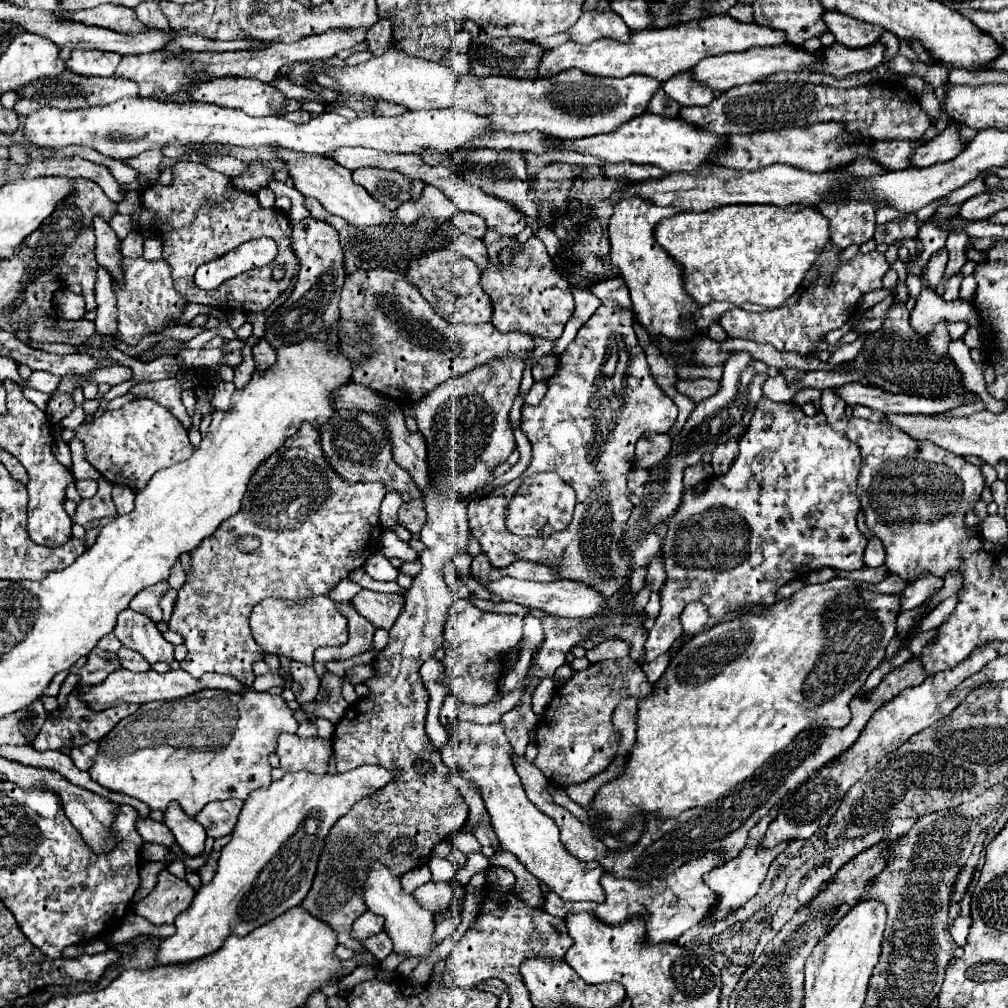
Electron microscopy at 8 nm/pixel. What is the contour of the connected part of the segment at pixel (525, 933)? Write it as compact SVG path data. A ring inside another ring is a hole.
M489 892L485 902L479 908L479 914L471 928L457 942L457 948L451 952L445 968L445 984L453 988L471 988L478 981L499 978L509 990L511 1000L529 1000L529 992L521 978L521 964L529 958L551 958L563 960L567 948L571 948L571 938L567 936L567 928L563 918L549 916L541 908L531 908L515 894L499 894Z

